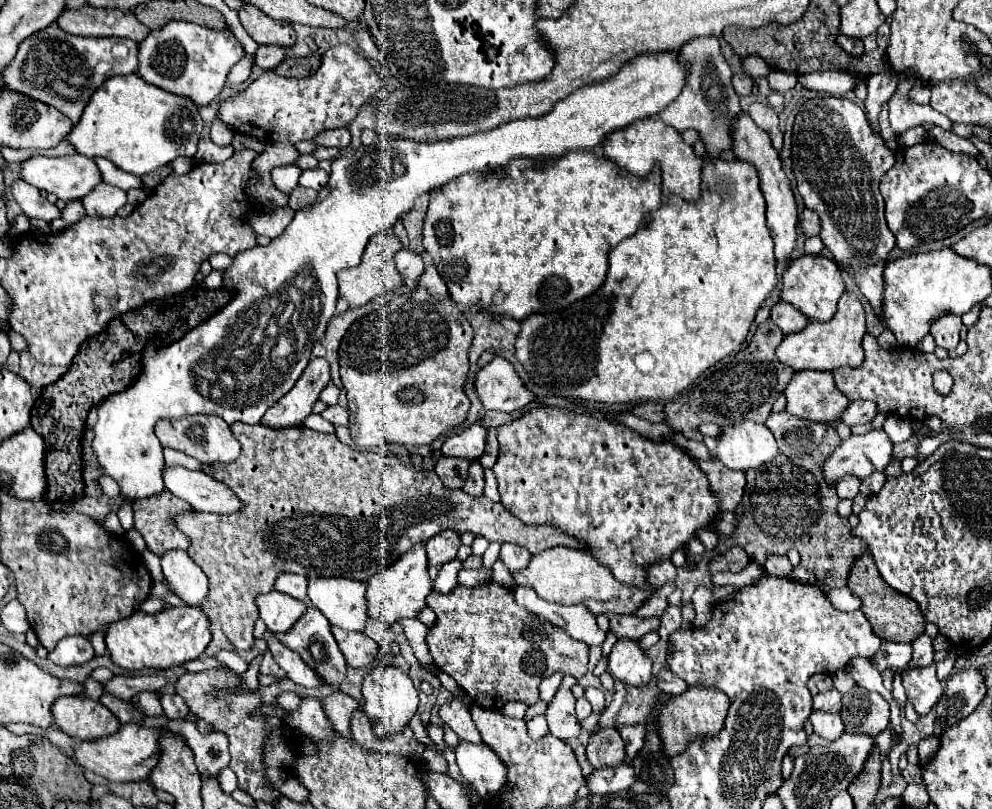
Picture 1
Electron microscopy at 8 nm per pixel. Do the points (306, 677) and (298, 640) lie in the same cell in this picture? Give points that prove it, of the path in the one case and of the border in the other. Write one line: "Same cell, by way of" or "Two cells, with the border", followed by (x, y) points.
Two cells, with the border (274, 633), (274, 637), (281, 644), (298, 652), (303, 662), (317, 672), (318, 677), (323, 679), (325, 685)

